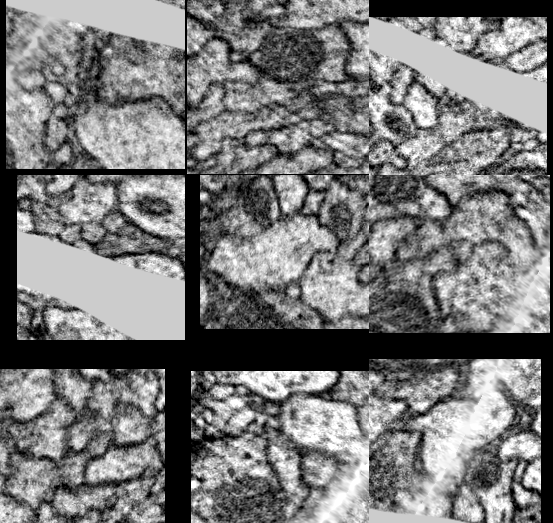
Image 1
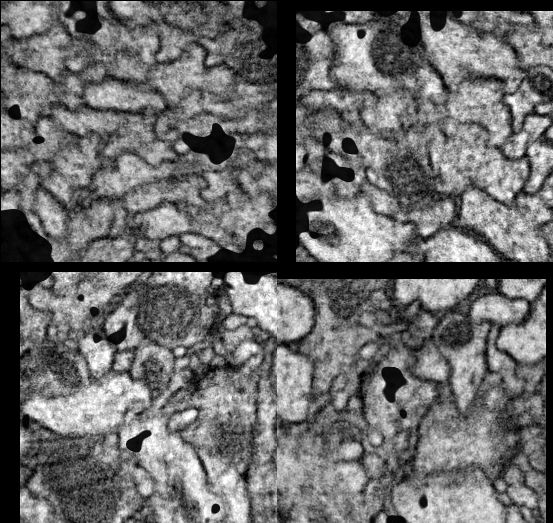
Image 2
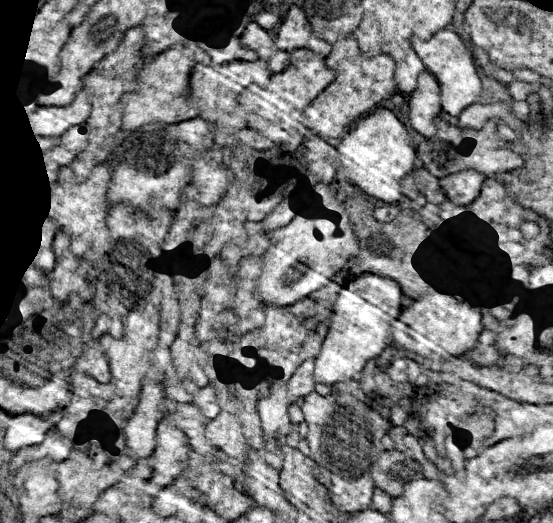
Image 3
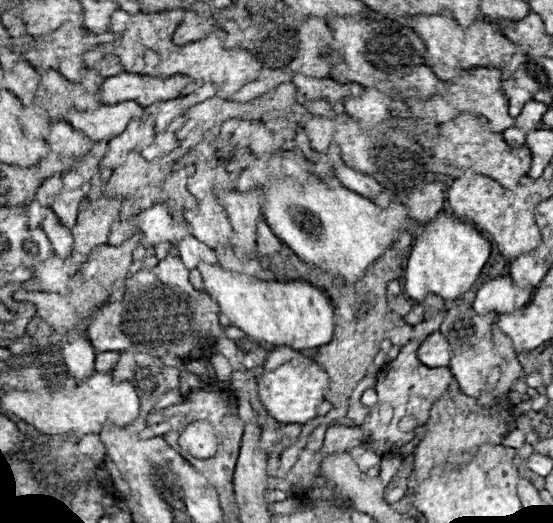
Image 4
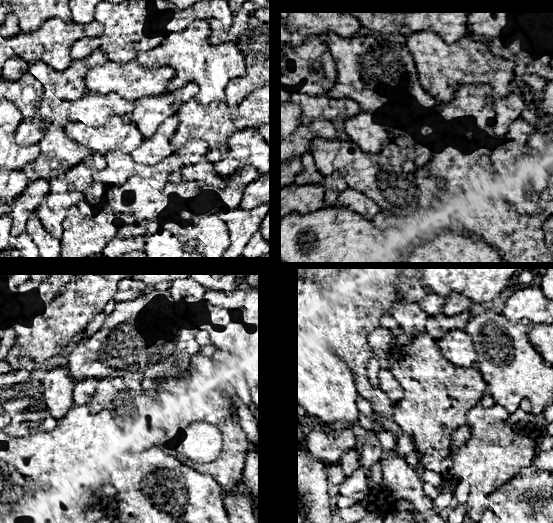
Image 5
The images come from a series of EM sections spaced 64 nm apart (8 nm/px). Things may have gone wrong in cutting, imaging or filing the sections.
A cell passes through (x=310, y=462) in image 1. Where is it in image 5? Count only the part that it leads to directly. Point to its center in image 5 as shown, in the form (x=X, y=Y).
(x=325, y=445)

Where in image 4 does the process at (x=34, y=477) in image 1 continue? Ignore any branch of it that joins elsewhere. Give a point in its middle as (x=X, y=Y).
(x=56, y=97)

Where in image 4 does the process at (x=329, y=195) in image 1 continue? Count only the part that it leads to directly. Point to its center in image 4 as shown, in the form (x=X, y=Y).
(x=139, y=368)

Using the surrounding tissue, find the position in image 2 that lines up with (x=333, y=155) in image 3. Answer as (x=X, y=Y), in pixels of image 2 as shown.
(x=445, y=229)

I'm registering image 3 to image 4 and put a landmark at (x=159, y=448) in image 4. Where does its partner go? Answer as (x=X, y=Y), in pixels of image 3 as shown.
(x=478, y=467)

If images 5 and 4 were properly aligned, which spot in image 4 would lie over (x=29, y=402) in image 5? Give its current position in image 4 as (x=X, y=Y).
(x=49, y=369)

